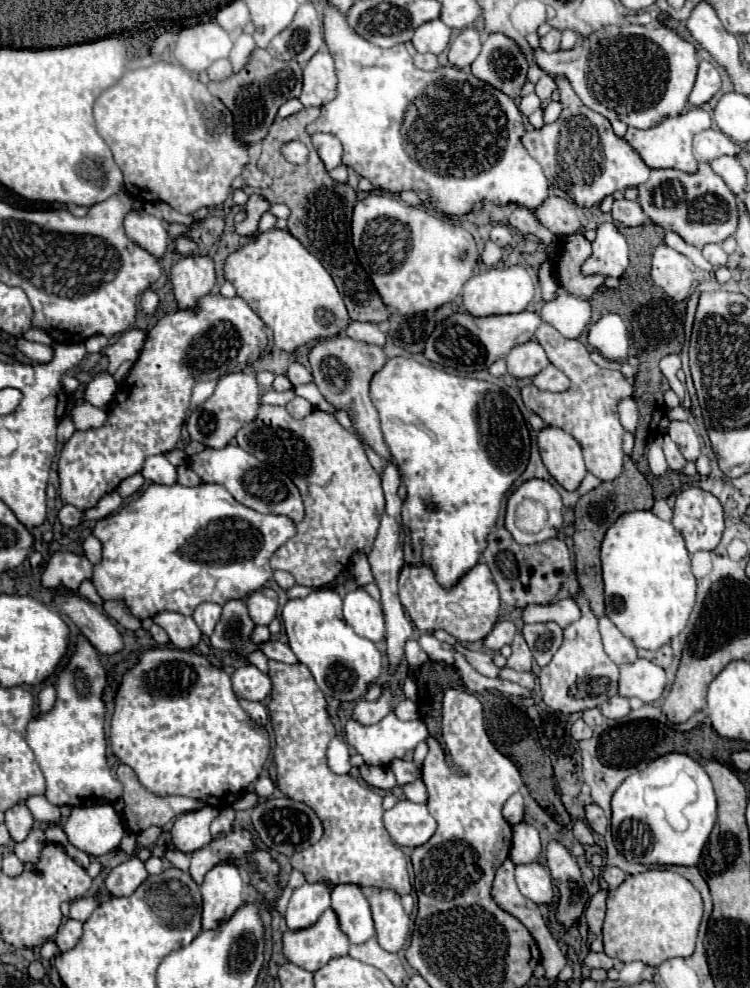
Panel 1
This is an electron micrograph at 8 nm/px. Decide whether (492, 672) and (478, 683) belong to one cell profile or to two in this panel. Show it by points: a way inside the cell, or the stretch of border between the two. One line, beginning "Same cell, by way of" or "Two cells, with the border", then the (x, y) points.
Two cells, with the border (455, 653), (462, 654), (480, 674), (488, 678), (497, 679)

